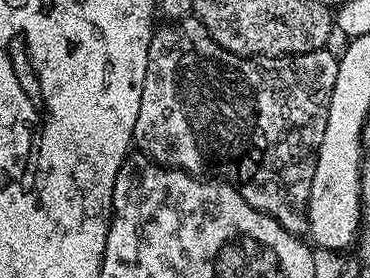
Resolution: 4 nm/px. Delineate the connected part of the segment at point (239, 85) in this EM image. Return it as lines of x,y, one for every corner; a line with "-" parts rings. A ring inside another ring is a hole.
197,17
183,18
166,26
170,27
159,26
150,38
148,69
144,73
144,89
140,93
140,113
136,116
133,146
161,167
172,167
199,177
221,177
225,182
237,187
240,197
244,197
244,201
248,201
252,209
272,217
288,233
305,236
310,229
308,197
312,197
312,176
316,174
316,157
320,153
320,141
324,141
324,129
328,125
328,105
332,101
332,89
336,85
339,56
323,49
307,55
284,55
278,58
268,55
243,57
228,53
228,49
221,47

